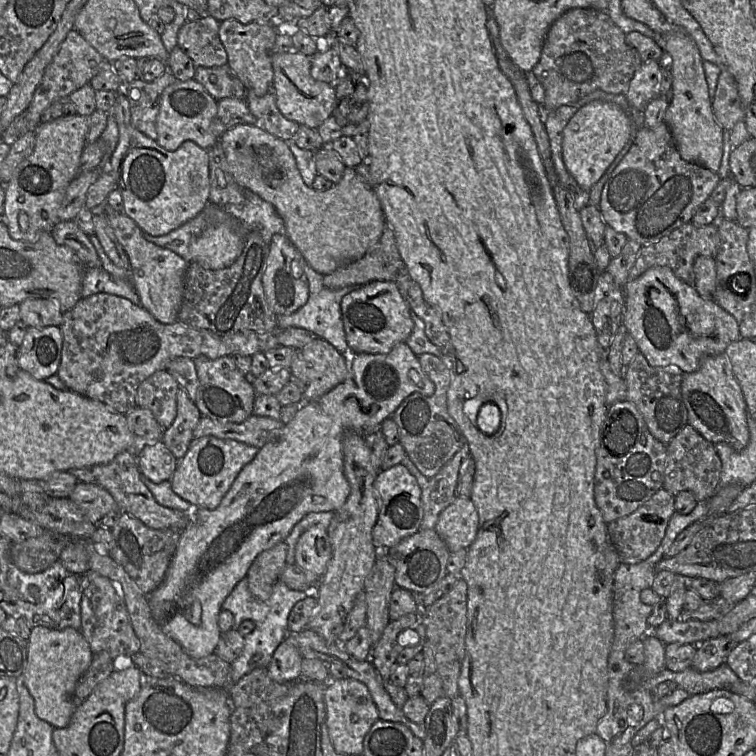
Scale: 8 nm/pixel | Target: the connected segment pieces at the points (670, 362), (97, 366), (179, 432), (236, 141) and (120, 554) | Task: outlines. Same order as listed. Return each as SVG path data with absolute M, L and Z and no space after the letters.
M667 266L651 267L636 279L627 281L623 293L623 324L651 366L677 367L683 373L692 373L699 368L703 357L722 354L730 343L741 339L738 323L730 313L714 300L702 298L693 285L677 277Z
M97 293L81 298L73 308L63 313L59 327L62 333L62 349L57 375L65 384L66 389L98 400L124 415L137 407L135 397L141 382L153 373L165 370L167 364L177 357L192 360L197 356L217 359L233 354L252 357L254 354L264 353L280 346L278 343L279 328L266 332L241 331L230 337L220 337L207 330L189 327L179 321L163 324L141 305L107 293Z
M181 387L177 392L176 403L176 417L171 426L164 430L162 442L179 461L185 456L194 439L193 431L202 415Z
M238 124L224 132L218 142L225 152L229 171L237 184L274 206L285 224L288 238L308 265L319 274L330 274L362 258L379 241L386 224L382 207L371 185L365 183L354 168L346 167L338 183L328 190L319 191L304 183L286 141L270 134L260 125Z
M121 512L113 526L113 547L109 555L121 565L142 593L149 596L162 583L177 548L182 530L149 528L127 512Z

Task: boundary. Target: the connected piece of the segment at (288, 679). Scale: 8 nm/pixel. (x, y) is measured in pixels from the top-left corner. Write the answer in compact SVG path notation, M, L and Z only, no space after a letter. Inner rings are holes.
M290 634L276 648L268 666L268 674L278 683L294 683L302 678L303 657L291 642Z

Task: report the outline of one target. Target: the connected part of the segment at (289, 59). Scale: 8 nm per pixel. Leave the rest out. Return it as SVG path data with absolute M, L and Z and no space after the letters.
M300 51L275 52L271 59L274 73L272 91L280 113L299 125L318 128L332 115L336 98L334 84L315 80L310 74L311 57Z

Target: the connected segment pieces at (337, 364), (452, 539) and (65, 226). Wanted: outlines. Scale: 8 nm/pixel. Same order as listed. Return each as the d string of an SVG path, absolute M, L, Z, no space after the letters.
M317 338L295 349L292 381L303 389L299 408L322 397L349 377L348 360L327 340Z
M457 496L439 515L435 531L450 553L467 550L478 530L478 513L470 497Z
M73 220L57 222L50 234L58 245L71 248L84 266L100 266L90 235L86 235Z

